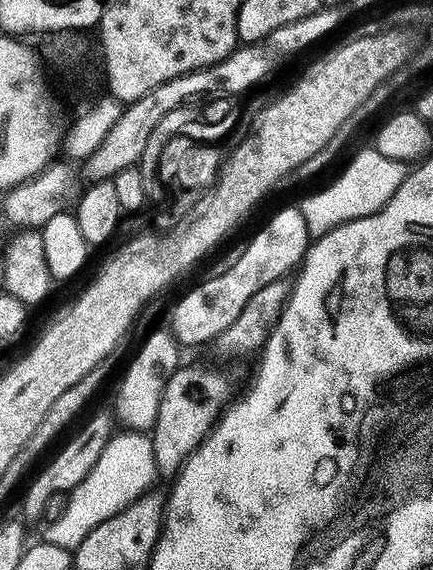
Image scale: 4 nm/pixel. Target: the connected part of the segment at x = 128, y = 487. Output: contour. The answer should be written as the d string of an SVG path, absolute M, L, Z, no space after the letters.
M123 429L108 440L104 452L100 452L100 460L92 464L92 472L76 488L69 491L67 507L60 518L45 527L45 541L52 546L59 546L71 552L104 520L116 516L125 506L131 506L143 497L141 486L146 478L142 474L159 473L154 451L154 439L149 433L140 430Z

